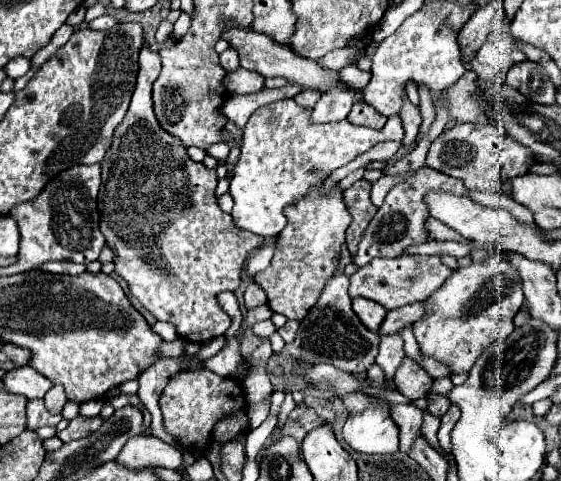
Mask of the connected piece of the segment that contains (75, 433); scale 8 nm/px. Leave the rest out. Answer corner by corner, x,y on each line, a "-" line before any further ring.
78,415
78,417
74,417
72,421
70,421
70,425
64,429
64,431
60,431
58,433
58,437
66,443
66,441
72,441
72,439
80,439
80,437
86,437
86,435
90,435
90,433
94,433
100,425
102,425
104,421
102,421
102,417
82,417
82,415

